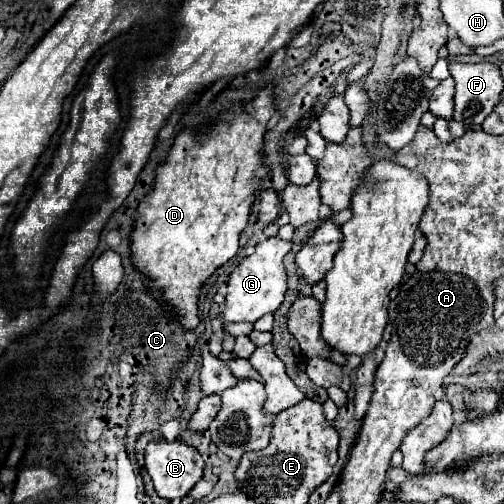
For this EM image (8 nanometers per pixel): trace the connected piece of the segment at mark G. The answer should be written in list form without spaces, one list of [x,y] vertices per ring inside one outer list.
[[[266,238],[256,244],[254,254],[240,260],[234,272],[228,276],[228,294],[226,294],[226,310],[222,312],[222,320],[230,322],[256,322],[264,314],[272,314],[284,300],[286,292],[286,272],[282,258],[290,252],[292,242],[280,238]]]

